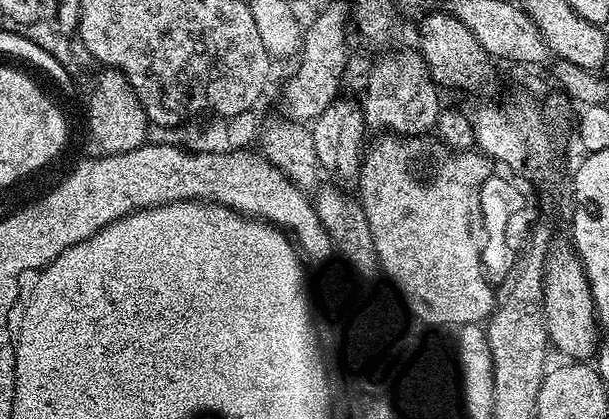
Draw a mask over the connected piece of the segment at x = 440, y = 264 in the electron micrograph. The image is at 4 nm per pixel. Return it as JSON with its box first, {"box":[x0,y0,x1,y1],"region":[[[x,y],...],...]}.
{"box":[357,134,497,326],"region":[[[383,134],[380,137],[363,153],[357,199],[365,210],[365,218],[369,218],[382,275],[387,275],[391,284],[404,288],[411,309],[424,324],[432,326],[440,321],[445,326],[458,326],[486,321],[497,307],[496,289],[483,271],[480,240],[473,238],[469,230],[473,220],[481,215],[480,196],[490,181],[487,180],[491,176],[488,157],[479,150],[452,151],[431,134],[413,137]]]}

